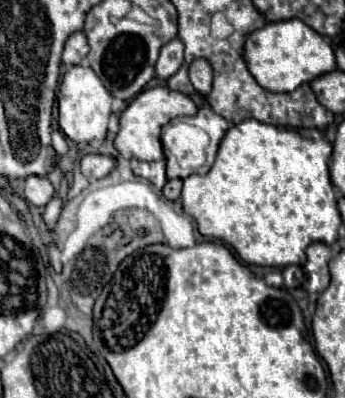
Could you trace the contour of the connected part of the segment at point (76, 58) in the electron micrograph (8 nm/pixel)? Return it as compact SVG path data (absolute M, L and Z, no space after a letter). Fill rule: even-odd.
M76 31L68 37L68 41L64 45L62 63L64 65L78 65L88 55L88 51L90 51L90 47L88 47L88 39L86 39L84 31Z

